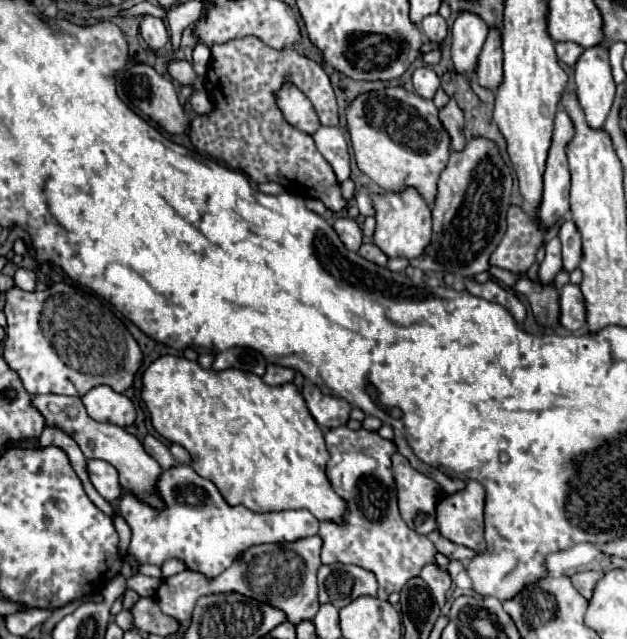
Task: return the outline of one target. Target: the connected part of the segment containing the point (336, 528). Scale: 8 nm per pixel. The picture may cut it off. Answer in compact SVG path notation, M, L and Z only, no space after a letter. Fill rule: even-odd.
M349 427L329 429L325 433L325 443L331 453L331 459L327 461L327 477L333 485L333 491L345 501L347 511L341 523L321 523L321 561L353 563L373 571L379 581L379 599L385 601L389 593L401 591L411 577L417 577L423 565L435 561L433 543L427 537L411 531L399 515L397 487L391 471L391 455L397 451L397 445L383 439L375 431L353 431Z

